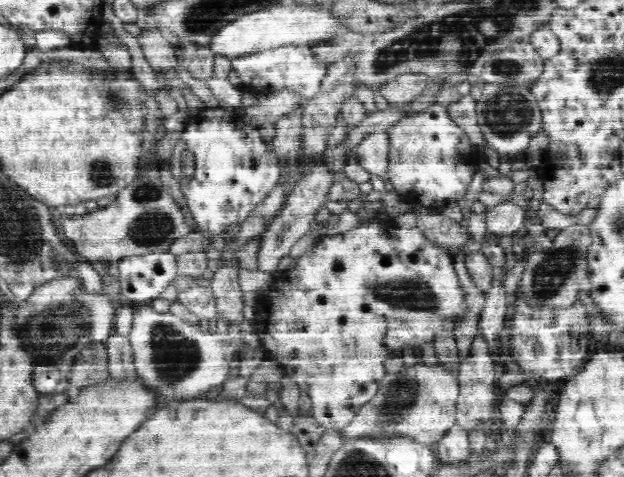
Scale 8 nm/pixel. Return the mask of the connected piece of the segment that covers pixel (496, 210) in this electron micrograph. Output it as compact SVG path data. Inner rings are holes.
M512 200L487 207L484 217L488 234L505 237L508 241L520 236L525 231L525 214Z

